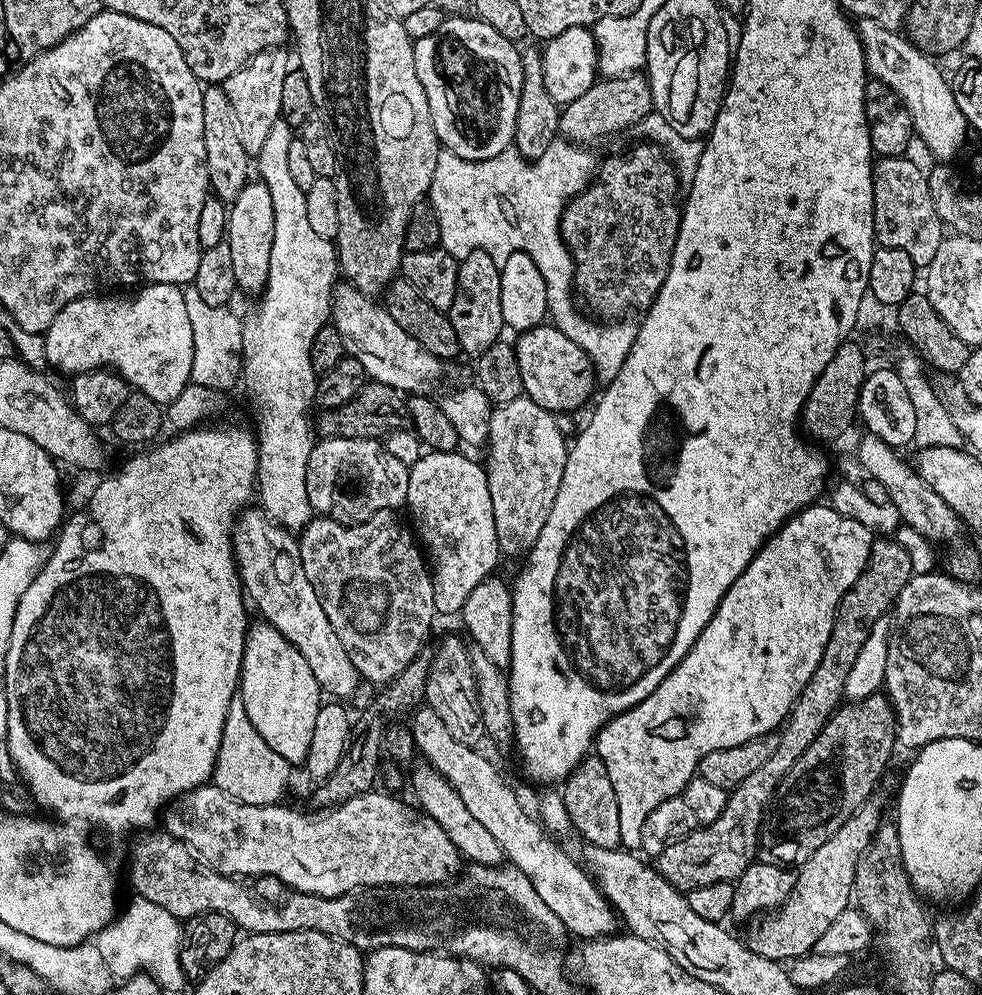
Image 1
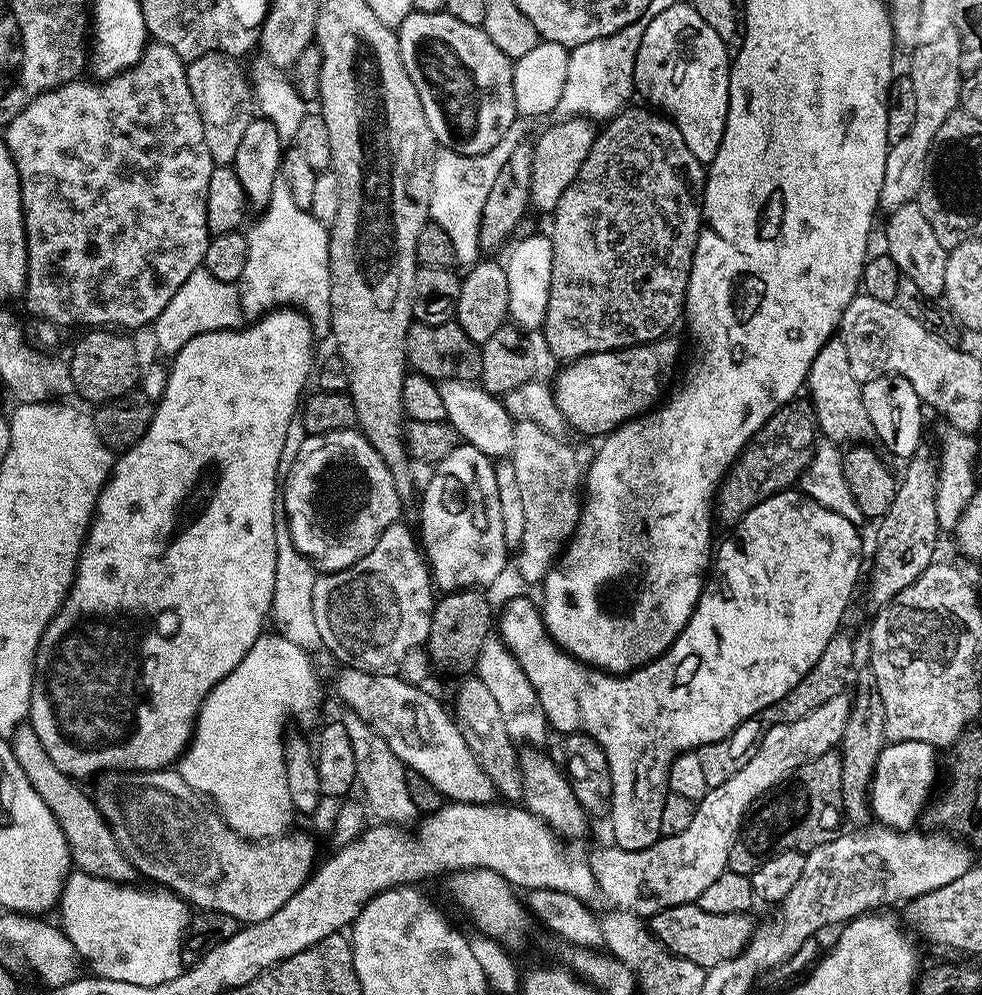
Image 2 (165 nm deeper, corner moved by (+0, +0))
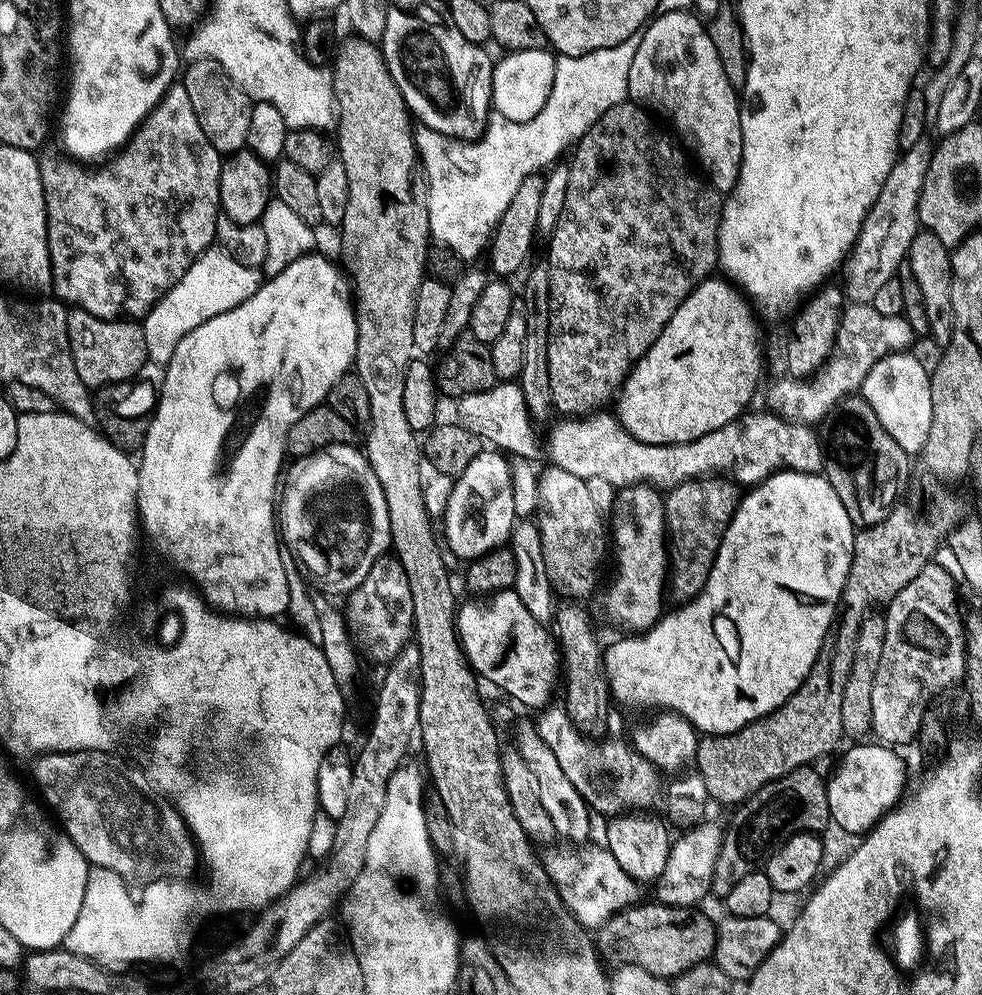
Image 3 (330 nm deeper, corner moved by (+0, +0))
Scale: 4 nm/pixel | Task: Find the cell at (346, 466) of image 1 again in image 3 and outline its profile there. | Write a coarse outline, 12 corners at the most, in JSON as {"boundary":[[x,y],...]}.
{"boundary":[[356,444],[293,459],[278,532],[317,593],[353,592],[392,547]]}

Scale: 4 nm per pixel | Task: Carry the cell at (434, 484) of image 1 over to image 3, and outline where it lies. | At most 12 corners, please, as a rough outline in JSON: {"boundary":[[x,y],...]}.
{"boundary":[[481,450],[455,477],[442,523],[464,562],[516,524],[512,465]]}

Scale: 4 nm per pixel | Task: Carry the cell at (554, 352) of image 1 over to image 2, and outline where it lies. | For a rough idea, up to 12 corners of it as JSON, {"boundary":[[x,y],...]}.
{"boundary":[[672,338],[580,356],[552,397],[603,438],[665,391]]}

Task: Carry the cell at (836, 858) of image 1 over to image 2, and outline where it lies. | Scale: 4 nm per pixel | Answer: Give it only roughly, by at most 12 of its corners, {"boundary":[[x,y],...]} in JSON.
{"boundary":[[695,904],[654,913],[663,948],[705,970],[750,942],[753,917]]}

